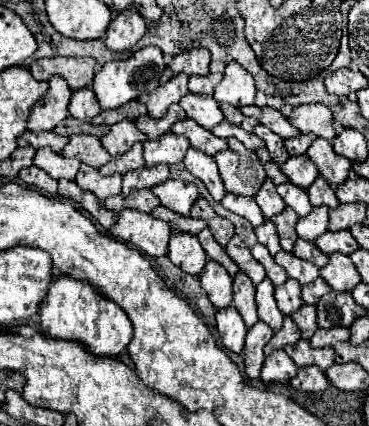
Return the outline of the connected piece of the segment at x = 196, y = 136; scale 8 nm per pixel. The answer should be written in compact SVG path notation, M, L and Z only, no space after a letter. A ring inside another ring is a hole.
M184 119L184 121L178 121L172 125L172 131L178 133L178 135L184 135L188 137L190 145L206 155L216 155L218 151L224 151L228 147L226 139L220 139L220 137L214 137L212 131L200 127L196 121L192 119Z

